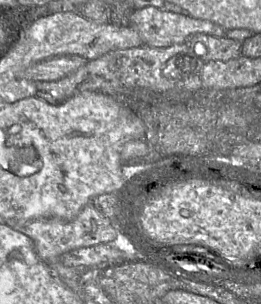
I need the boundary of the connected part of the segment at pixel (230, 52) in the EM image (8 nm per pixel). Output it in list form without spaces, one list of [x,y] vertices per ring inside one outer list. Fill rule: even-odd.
[[[197,33],[188,37],[185,42],[197,58],[203,62],[228,61],[241,56],[242,42],[238,40],[203,33]]]

